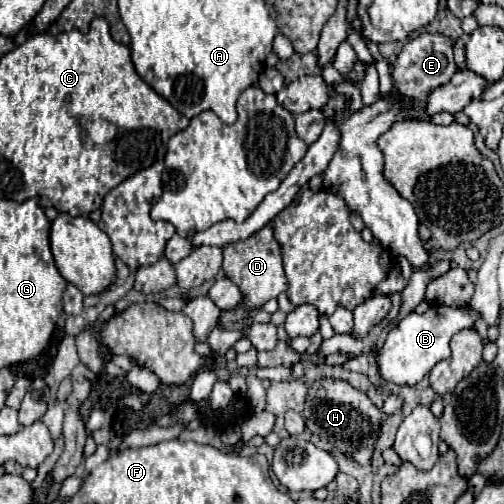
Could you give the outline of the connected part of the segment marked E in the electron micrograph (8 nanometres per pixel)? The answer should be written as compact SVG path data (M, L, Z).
M420 34L418 38L404 44L392 66L392 84L402 100L412 104L414 108L426 108L428 96L434 88L444 86L456 72L452 40L444 34Z

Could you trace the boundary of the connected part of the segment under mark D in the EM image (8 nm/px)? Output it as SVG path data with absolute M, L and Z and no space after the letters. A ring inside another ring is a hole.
M272 224L264 226L260 232L256 232L254 236L246 238L242 242L226 244L222 250L224 250L222 270L244 292L244 304L246 304L244 310L222 312L220 328L232 330L232 328L244 326L244 318L248 316L250 308L260 308L264 302L268 302L270 298L276 298L280 292L284 292L288 288L288 280L286 280L284 266L282 266L282 250L280 250L278 240L274 238L274 226Z

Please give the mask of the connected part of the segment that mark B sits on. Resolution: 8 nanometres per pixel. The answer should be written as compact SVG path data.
M432 304L432 308L424 314L406 314L398 326L388 334L384 348L378 352L378 368L384 380L394 384L416 384L420 382L436 362L450 356L450 338L464 328L474 328L474 322L480 318L480 312L462 306L438 306Z

